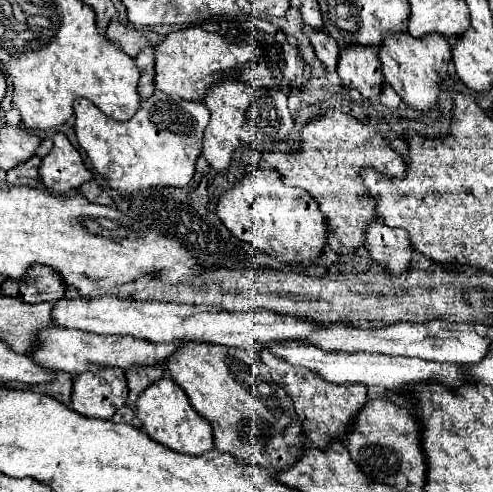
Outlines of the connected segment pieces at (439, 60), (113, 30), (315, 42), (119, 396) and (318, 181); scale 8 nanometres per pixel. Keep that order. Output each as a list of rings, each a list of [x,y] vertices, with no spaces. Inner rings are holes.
[[[405,31],[383,35],[379,47],[381,71],[385,81],[395,89],[395,93],[415,109],[429,109],[437,103],[439,83],[447,75],[447,63],[451,59],[451,45],[441,33],[427,33],[423,37],[413,37]]]
[[[113,19],[107,27],[107,39],[119,43],[119,47],[129,55],[135,57],[143,47],[155,47],[159,43],[159,35],[151,29],[135,27],[135,25],[123,25],[117,19]]]
[[[323,29],[311,31],[309,39],[311,39],[311,45],[313,45],[319,61],[323,61],[329,67],[329,71],[335,71],[337,57],[339,57],[339,45],[335,43],[335,39],[329,33],[325,33]]]
[[[101,367],[97,371],[85,371],[73,379],[73,393],[71,393],[71,409],[85,417],[97,419],[111,419],[111,415],[123,407],[127,401],[127,381],[125,371],[113,367]]]
[[[321,109],[317,117],[307,121],[301,129],[299,145],[301,149],[287,153],[263,151],[259,165],[279,171],[287,185],[307,191],[325,215],[327,245],[335,253],[351,255],[355,247],[365,243],[365,225],[377,219],[373,199],[369,199],[367,189],[359,179],[359,171],[373,167],[389,177],[405,177],[405,161],[369,125],[337,109]]]

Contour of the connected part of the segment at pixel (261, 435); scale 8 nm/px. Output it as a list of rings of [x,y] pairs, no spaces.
[[[179,341],[177,351],[165,361],[165,367],[171,379],[187,393],[193,409],[213,427],[217,451],[235,455],[239,463],[275,471],[299,459],[305,435],[291,397],[273,381],[255,351],[215,343]]]

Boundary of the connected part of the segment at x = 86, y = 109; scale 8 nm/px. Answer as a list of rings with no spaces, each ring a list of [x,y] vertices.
[[[151,97],[141,101],[139,111],[129,121],[109,119],[87,99],[77,99],[73,109],[77,141],[85,149],[93,169],[111,189],[135,193],[143,187],[183,187],[191,181],[195,159],[203,147],[203,129],[209,121],[209,109],[205,103]]]

